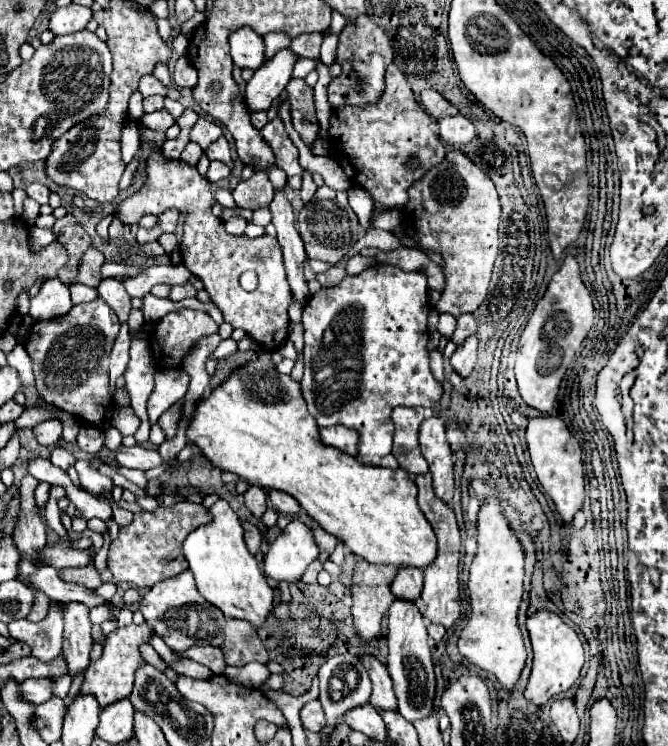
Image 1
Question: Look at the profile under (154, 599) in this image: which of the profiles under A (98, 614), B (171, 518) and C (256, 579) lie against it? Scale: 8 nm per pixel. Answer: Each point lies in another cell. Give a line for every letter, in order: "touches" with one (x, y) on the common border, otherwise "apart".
A: apart
B: touches (169, 577)
C: touches (203, 596)

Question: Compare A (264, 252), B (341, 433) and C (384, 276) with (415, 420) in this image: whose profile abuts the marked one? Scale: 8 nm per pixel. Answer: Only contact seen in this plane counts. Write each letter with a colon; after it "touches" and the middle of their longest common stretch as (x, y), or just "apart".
A: apart
B: apart
C: touches (394, 424)

